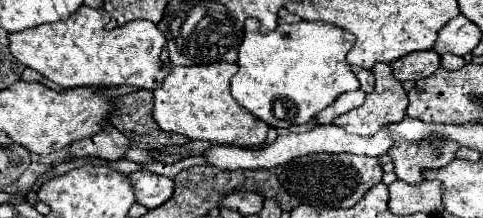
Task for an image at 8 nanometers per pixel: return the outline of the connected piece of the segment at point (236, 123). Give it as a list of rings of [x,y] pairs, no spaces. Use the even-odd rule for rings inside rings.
[[[217,62],[209,66],[173,66],[173,72],[165,78],[163,86],[157,88],[155,94],[155,108],[153,108],[153,120],[157,120],[161,130],[167,132],[179,132],[191,140],[207,140],[215,144],[231,144],[231,146],[261,146],[265,142],[269,126],[265,126],[261,120],[253,120],[253,116],[235,104],[229,92],[229,80],[237,72],[237,64],[229,62]]]

